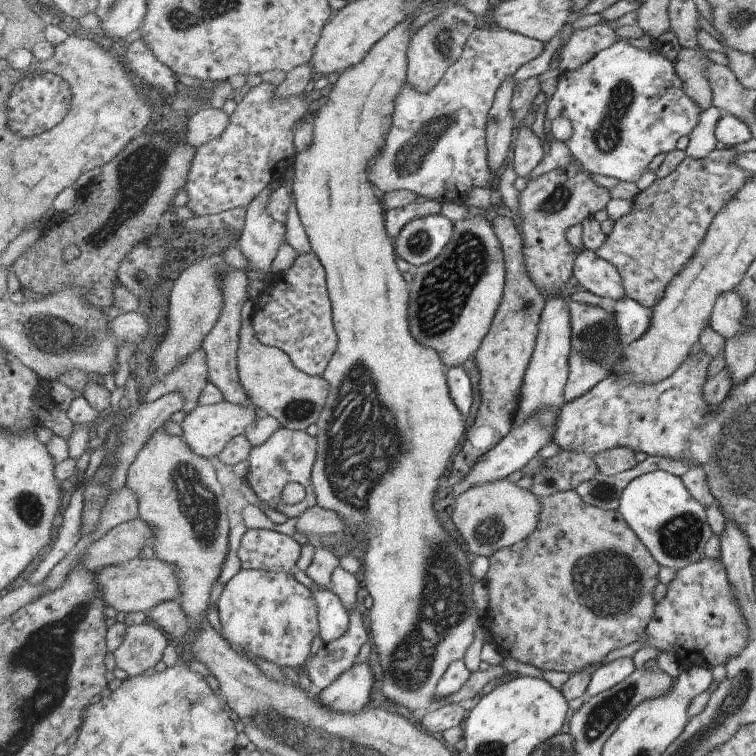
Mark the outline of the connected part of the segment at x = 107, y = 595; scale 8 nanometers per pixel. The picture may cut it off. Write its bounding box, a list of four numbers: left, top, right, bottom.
[97,556,181,612]

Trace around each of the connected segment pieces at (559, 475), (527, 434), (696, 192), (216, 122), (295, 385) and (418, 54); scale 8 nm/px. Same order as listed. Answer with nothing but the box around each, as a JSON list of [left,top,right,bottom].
[[530,450,598,498],[465,407,560,488],[596,147,753,309],[185,105,232,150],[239,298,331,431],[409,5,479,92]]

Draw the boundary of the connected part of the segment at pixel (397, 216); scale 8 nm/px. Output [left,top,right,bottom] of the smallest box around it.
[387,200,442,240]

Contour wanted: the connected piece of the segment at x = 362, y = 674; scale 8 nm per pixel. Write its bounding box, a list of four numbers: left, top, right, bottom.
[319,662,376,713]

